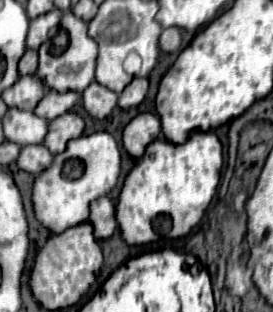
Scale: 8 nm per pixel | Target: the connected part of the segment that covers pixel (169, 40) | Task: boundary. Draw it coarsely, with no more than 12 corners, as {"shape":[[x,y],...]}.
{"shape":[[166,28],[160,34],[160,50],[180,50],[180,30]]}

